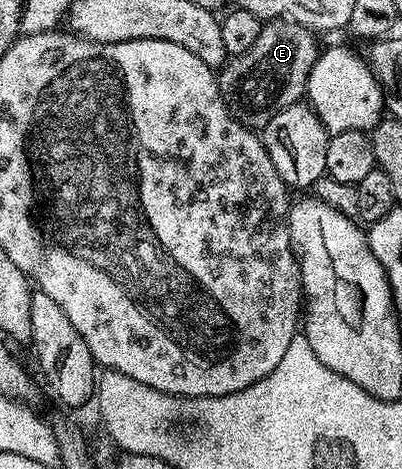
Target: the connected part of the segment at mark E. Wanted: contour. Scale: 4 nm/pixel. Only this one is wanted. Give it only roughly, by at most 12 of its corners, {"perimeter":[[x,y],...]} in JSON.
{"perimeter":[[264,22],[218,72],[223,103],[262,129],[304,98],[316,32]]}

